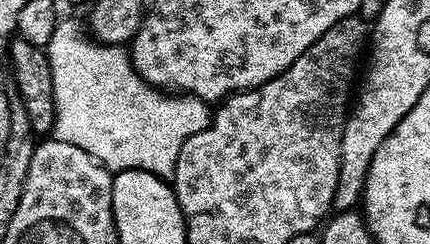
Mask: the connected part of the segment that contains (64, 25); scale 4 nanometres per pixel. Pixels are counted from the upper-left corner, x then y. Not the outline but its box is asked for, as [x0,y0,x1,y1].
[45,19,212,181]

